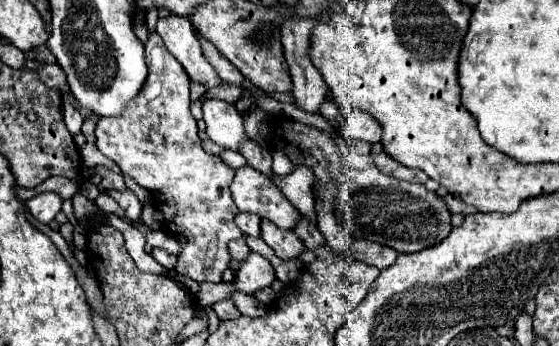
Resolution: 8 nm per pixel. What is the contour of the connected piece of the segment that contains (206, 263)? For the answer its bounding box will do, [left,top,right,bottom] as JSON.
[95,31,243,283]

